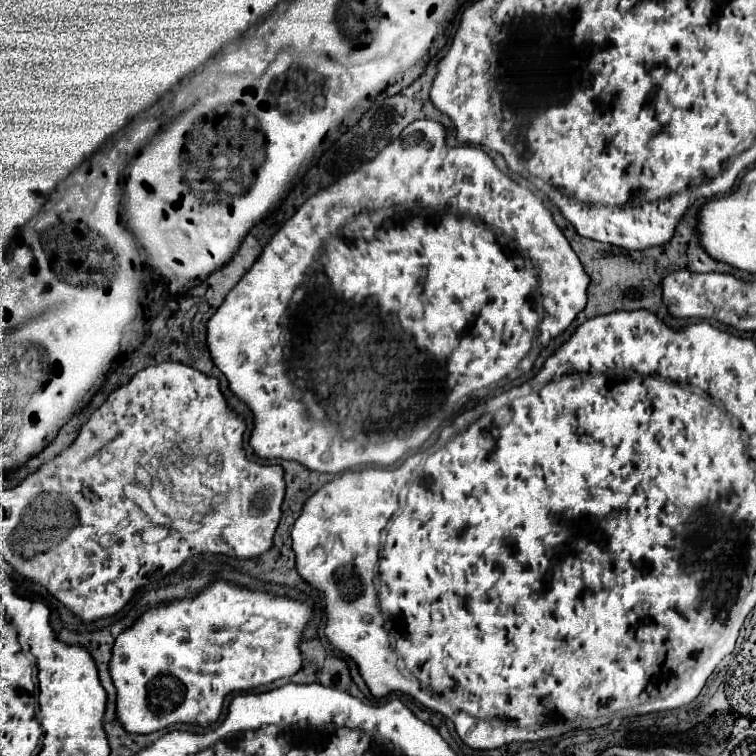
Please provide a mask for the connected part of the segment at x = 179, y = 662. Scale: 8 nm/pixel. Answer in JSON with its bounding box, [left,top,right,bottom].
[110,580,312,734]

